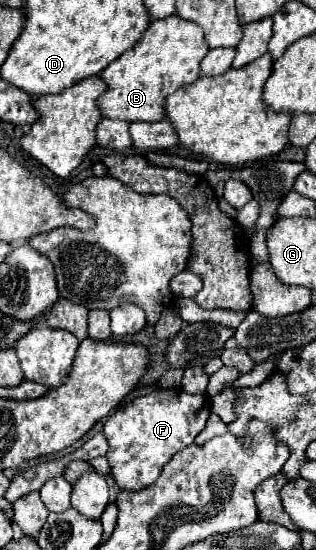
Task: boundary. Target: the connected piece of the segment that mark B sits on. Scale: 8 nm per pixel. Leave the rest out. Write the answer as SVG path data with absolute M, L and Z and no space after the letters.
M168 16L164 20L152 20L142 40L126 50L110 68L102 70L100 78L108 84L108 90L98 98L104 118L116 118L126 122L160 122L166 118L164 102L166 98L200 78L200 62L210 46L204 40L202 28L198 24L182 20L178 16Z

